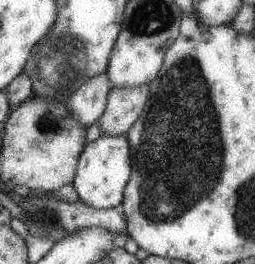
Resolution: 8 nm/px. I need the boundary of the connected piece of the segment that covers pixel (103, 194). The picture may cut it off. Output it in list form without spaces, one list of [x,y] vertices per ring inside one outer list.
[[[101,135],[97,140],[85,145],[72,183],[81,202],[93,208],[110,209],[122,202],[131,172],[131,146],[128,135]]]

